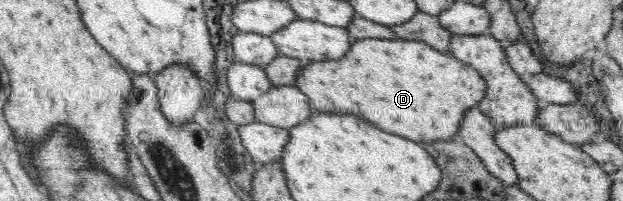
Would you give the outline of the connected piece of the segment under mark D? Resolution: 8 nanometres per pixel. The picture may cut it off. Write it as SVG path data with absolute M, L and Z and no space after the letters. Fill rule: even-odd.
M398 37L394 39L353 40L350 44L350 49L340 59L311 61L305 63L305 65L299 69L297 78L295 79L295 86L308 98L311 107L316 108L319 112L333 114L352 113L352 115L358 115L358 117L368 119L370 123L374 123L374 125L376 125L376 127L380 127L382 131L388 131L388 133L394 133L394 135L400 135L400 137L412 139L412 141L419 144L431 144L439 141L448 141L451 140L452 136L457 137L457 131L459 130L465 111L476 106L477 103L485 96L486 84L487 83L484 79L482 79L482 76L473 67L462 63L451 53L440 52L432 46L428 46L424 42L408 41Z

